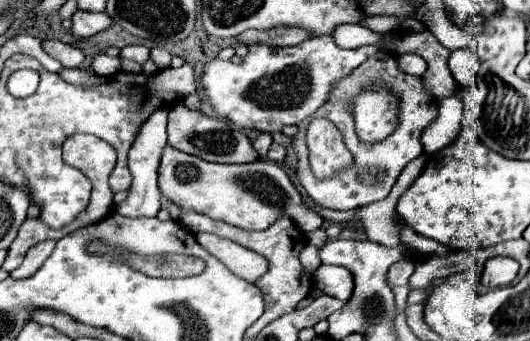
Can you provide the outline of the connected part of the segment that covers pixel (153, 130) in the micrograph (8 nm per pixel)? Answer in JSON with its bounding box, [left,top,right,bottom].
[116,108,168,218]

